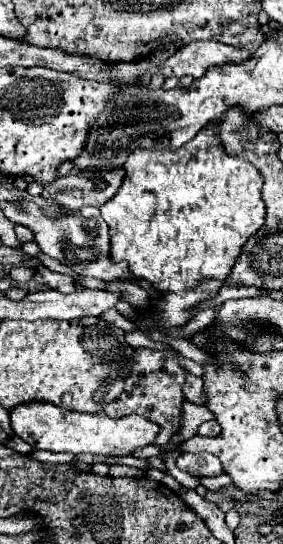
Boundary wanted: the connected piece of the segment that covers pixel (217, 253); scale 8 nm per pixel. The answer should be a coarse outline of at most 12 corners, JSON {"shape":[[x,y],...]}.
{"shape":[[217,125],[135,149],[101,207],[111,259],[185,327],[265,223]]}

